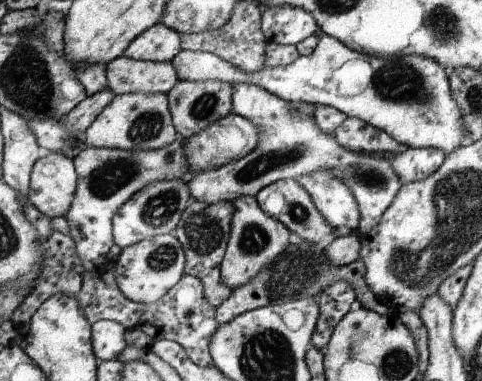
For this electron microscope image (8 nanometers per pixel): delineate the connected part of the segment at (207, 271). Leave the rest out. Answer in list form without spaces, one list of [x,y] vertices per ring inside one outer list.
[[[192,196],[181,217],[180,225],[172,232],[185,249],[188,258],[186,274],[198,276],[204,282],[206,297],[216,307],[221,306],[233,294],[233,290],[221,282],[221,263],[232,236],[235,213],[236,206],[233,201],[209,204]]]

